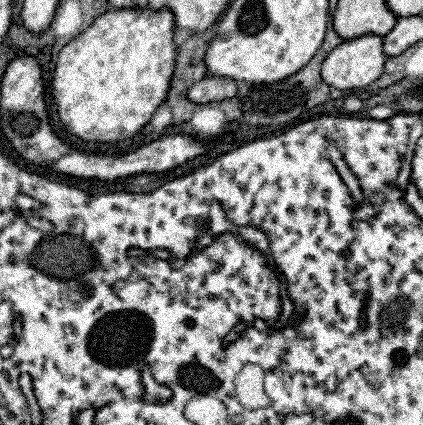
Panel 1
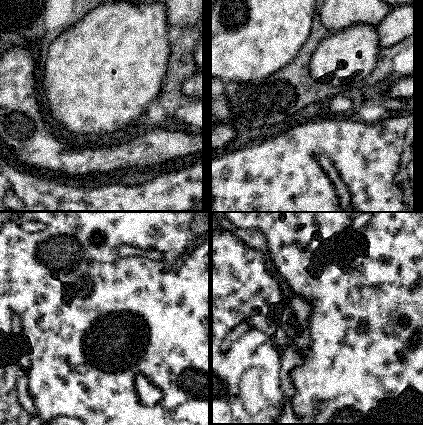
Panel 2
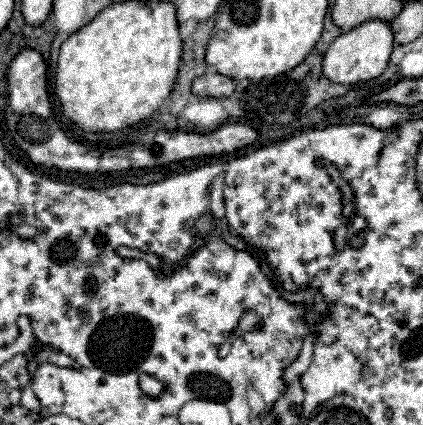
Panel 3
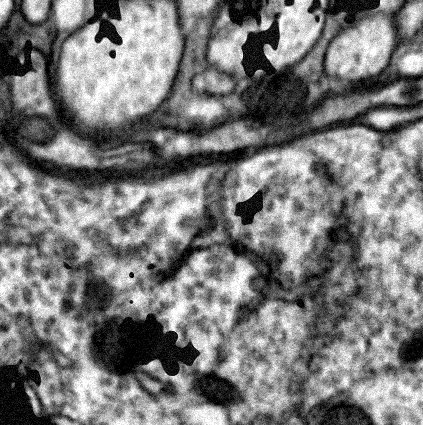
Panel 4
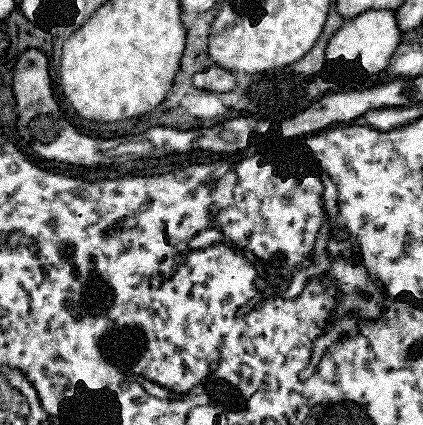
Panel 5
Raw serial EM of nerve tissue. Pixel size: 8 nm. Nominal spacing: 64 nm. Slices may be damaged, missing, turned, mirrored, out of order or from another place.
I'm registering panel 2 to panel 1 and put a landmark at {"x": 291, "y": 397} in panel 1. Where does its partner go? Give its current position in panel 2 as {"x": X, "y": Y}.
{"x": 294, "y": 396}

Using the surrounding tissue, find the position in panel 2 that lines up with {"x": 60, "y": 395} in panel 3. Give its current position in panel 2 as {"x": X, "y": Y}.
{"x": 56, "y": 394}

